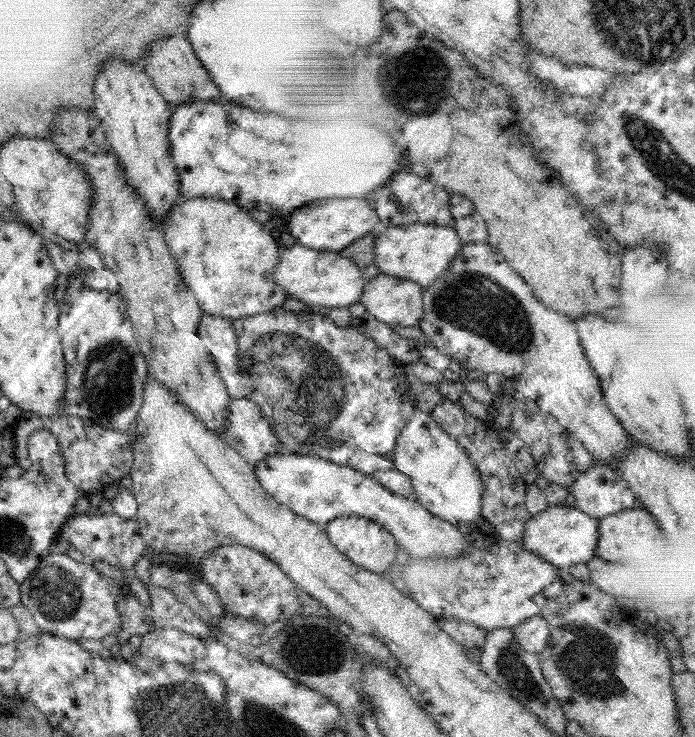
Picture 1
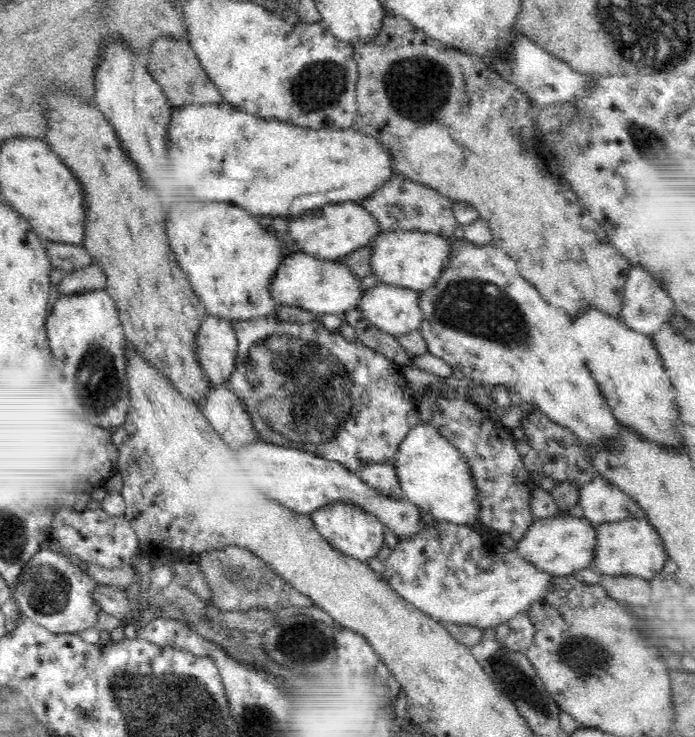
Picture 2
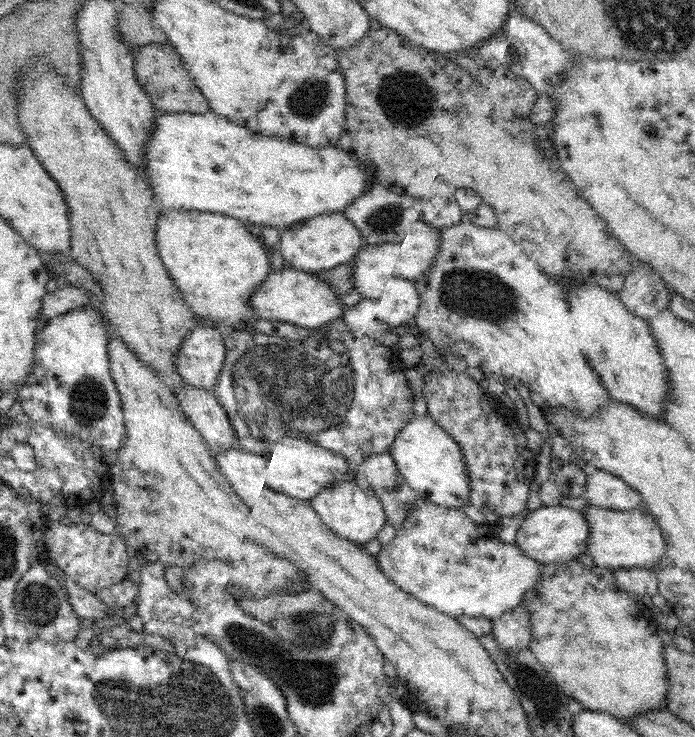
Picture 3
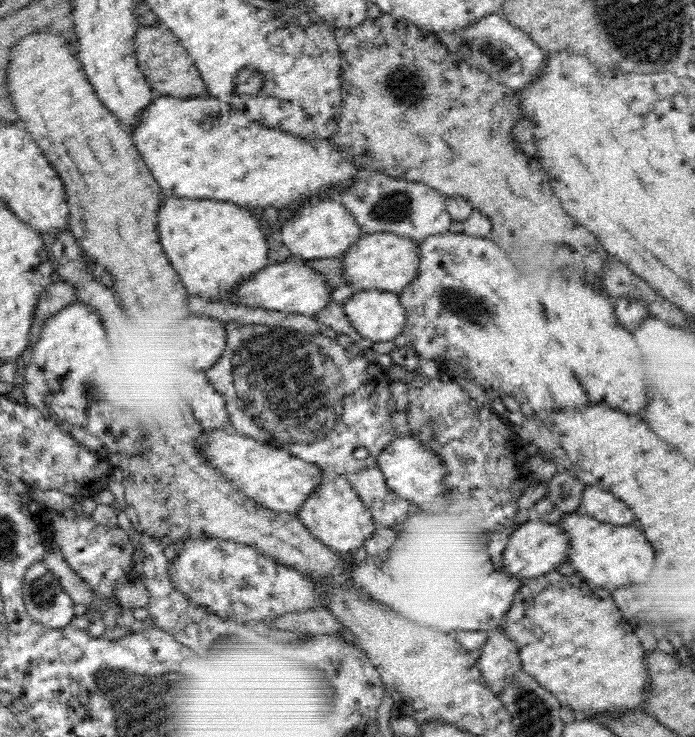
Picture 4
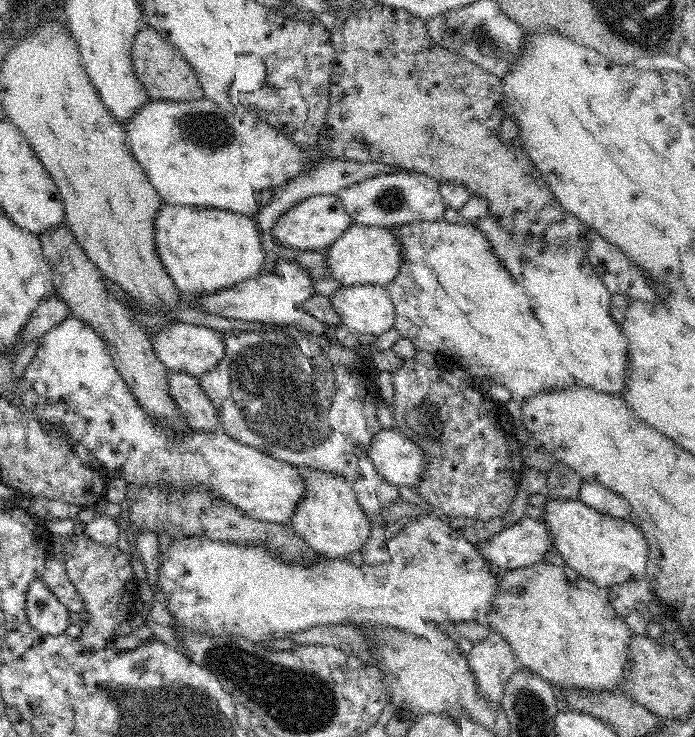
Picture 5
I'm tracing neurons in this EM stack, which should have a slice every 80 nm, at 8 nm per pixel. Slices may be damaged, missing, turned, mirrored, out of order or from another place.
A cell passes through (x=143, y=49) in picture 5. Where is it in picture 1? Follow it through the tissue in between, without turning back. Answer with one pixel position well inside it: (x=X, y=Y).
(x=178, y=73)

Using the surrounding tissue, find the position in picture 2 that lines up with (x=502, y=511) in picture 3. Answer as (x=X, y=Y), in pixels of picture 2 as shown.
(x=496, y=523)

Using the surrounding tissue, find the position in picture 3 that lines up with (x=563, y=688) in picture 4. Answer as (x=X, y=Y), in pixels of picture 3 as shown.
(x=569, y=676)

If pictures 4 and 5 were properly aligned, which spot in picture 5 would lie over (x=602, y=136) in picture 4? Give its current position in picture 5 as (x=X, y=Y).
(x=599, y=127)

